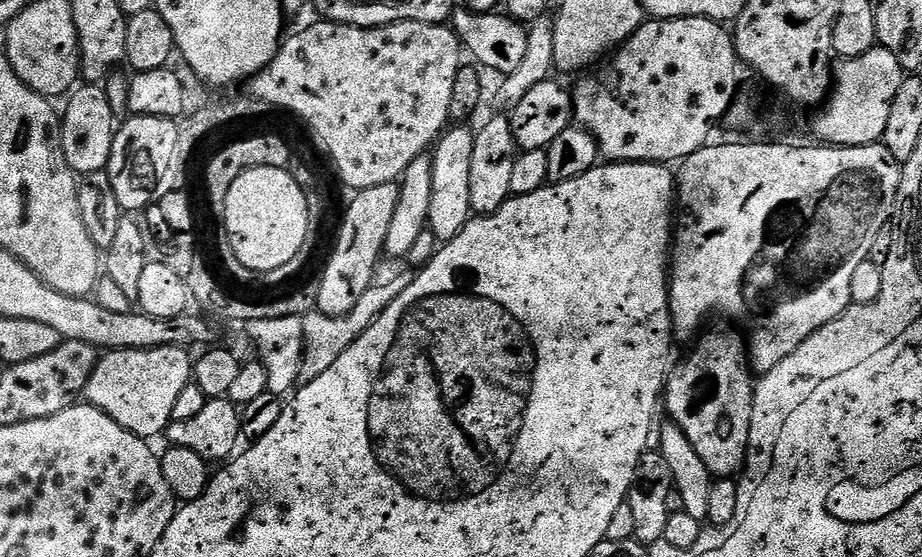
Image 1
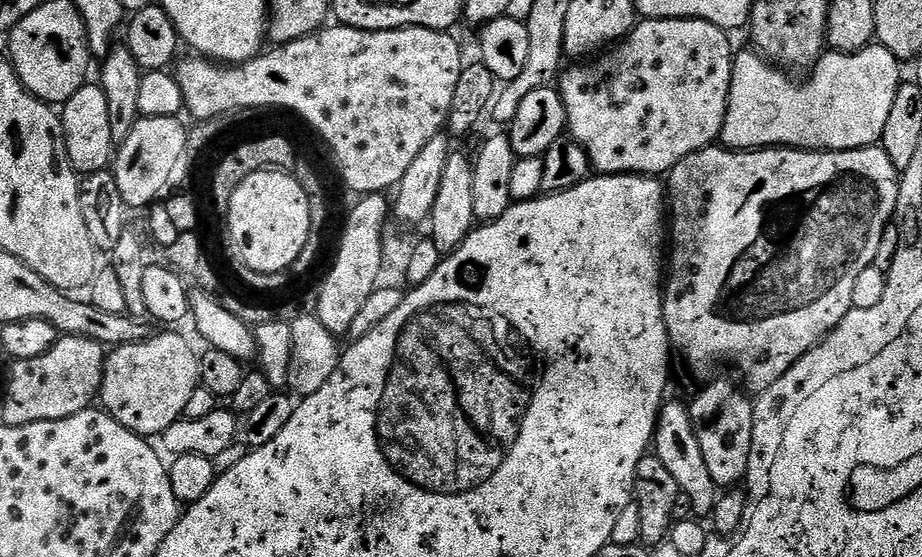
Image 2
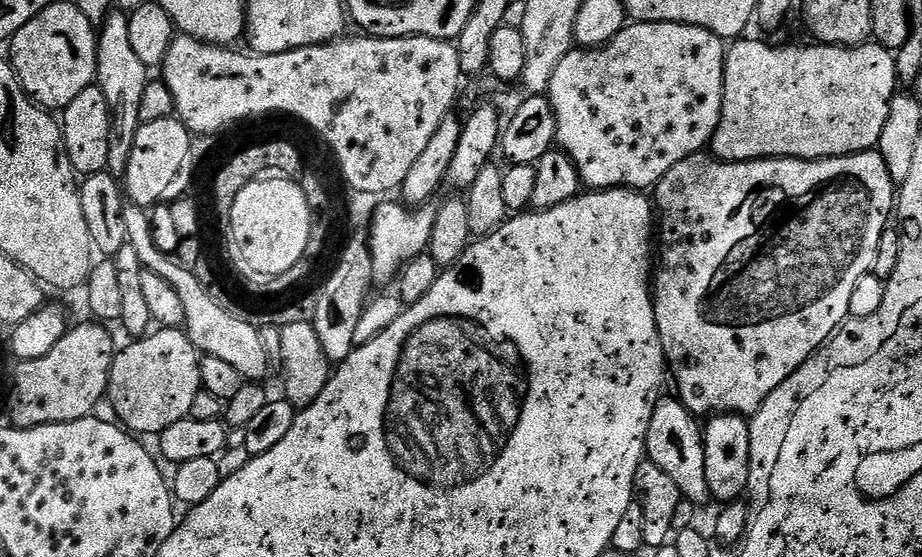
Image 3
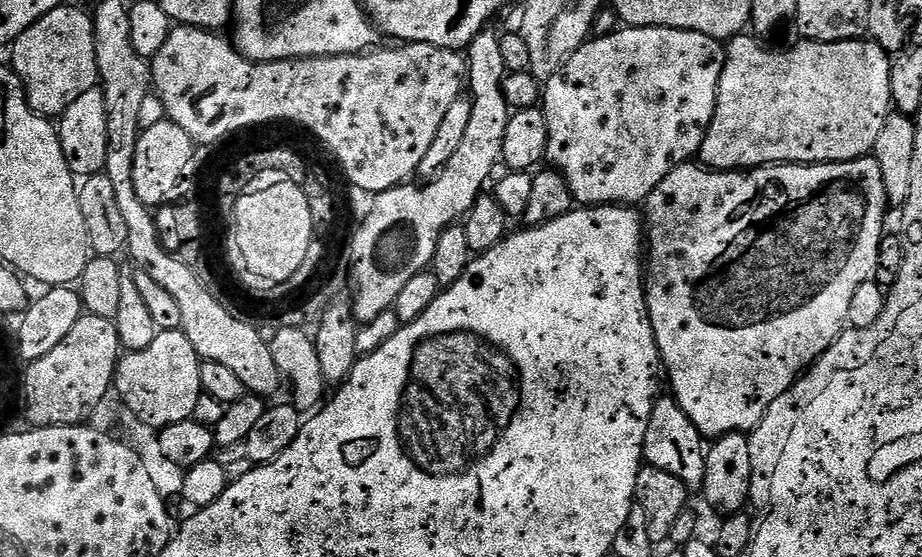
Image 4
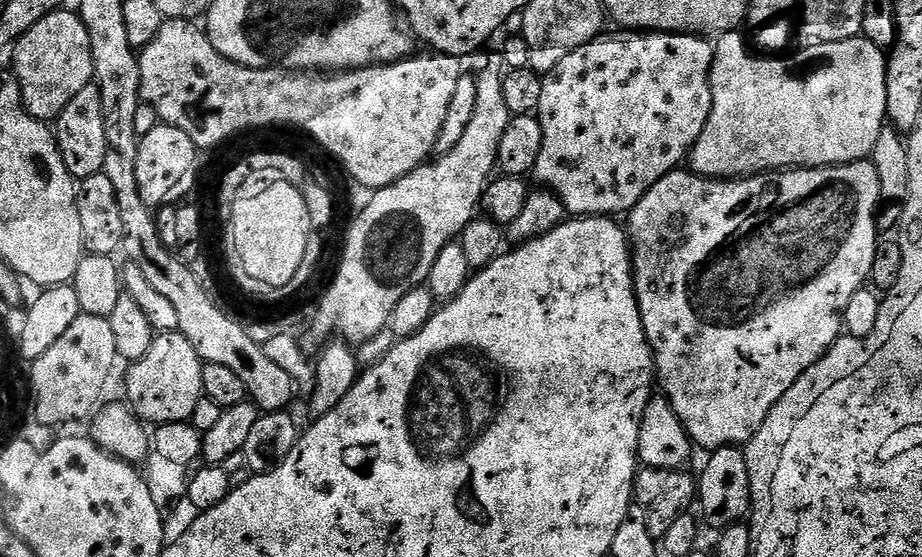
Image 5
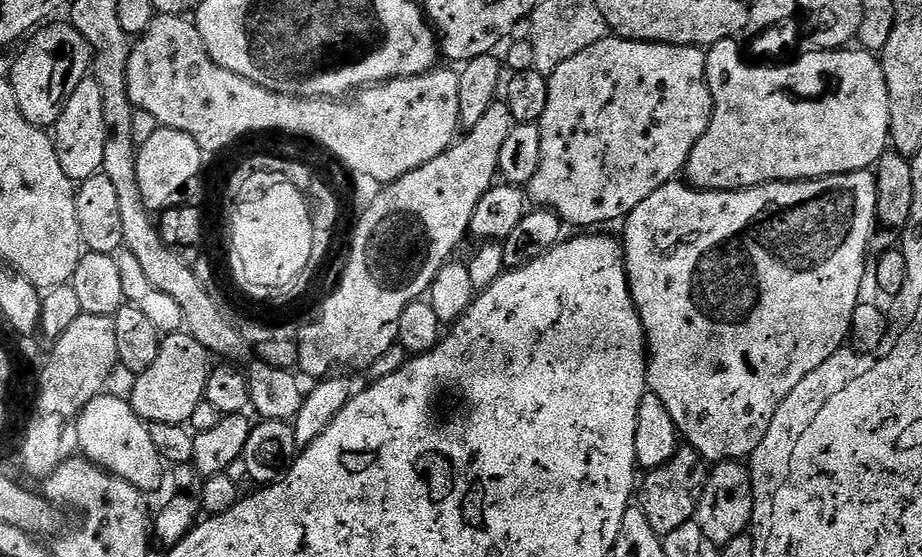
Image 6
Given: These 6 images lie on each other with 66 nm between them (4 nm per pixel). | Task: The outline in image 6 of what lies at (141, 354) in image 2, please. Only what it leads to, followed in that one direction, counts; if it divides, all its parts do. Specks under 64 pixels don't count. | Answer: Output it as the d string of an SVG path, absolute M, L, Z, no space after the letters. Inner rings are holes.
M181 330L165 335L160 341L158 358L154 358L150 370L135 377L136 385L132 388L130 403L141 420L154 424L187 425L192 419L194 410L198 410L204 398L206 382L210 371L210 353Z

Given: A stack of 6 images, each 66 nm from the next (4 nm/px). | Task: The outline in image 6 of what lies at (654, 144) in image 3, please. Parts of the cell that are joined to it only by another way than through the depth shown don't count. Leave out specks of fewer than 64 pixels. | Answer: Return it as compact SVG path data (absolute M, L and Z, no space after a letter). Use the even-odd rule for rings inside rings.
M607 34L584 52L567 58L547 77L549 97L539 121L542 162L538 162L538 174L526 185L529 201L558 213L565 225L592 230L595 224L623 221L654 190L673 183L687 169L698 138L710 126L707 61L703 48L627 40L615 34Z

